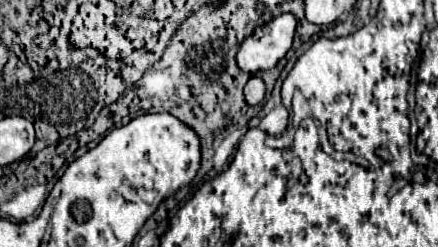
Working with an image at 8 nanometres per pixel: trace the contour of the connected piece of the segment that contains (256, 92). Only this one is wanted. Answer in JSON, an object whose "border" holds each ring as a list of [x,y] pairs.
{"border":[[[253,74],[245,84],[245,100],[247,104],[257,106],[263,98],[265,98],[265,84],[257,74]]]}

